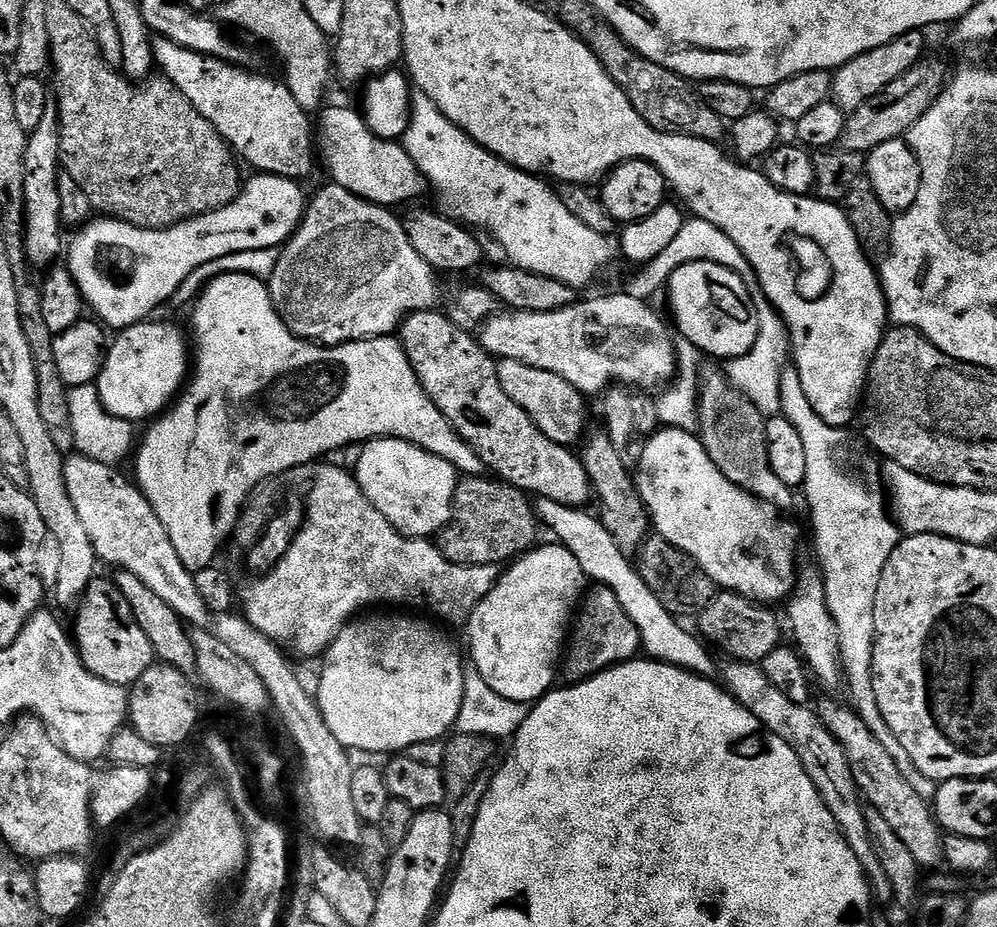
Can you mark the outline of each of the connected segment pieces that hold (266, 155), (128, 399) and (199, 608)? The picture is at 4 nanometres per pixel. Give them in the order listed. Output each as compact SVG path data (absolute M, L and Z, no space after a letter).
M156 36L153 39L152 53L159 75L174 82L174 86L178 86L182 94L186 94L190 106L198 110L198 114L202 114L202 118L206 118L206 122L210 122L214 130L218 130L218 134L228 143L233 153L241 161L244 159L252 170L269 176L285 176L297 182L303 181L303 176L311 174L312 158L314 162L314 124L309 113L304 112L298 102L294 102L294 94L290 94L287 84L279 79L276 81L268 76L259 76L256 72L247 72L247 67L239 64L230 64L226 60L178 46L165 36Z
M145 322L123 329L116 341L111 341L104 357L104 365L100 371L100 379L96 381L96 389L102 398L102 406L110 414L123 420L133 422L151 421L161 415L180 395L190 376L190 344L184 341L184 336L172 324L152 324Z
M72 454L65 459L64 473L66 474L66 490L70 492L70 502L74 502L74 510L78 510L78 518L86 530L86 538L96 551L97 561L113 564L113 569L123 570L134 574L138 582L146 582L174 614L178 614L185 625L196 630L208 630L213 627L213 617L210 615L206 602L198 594L195 578L191 570L178 558L178 550L174 550L174 542L170 542L170 534L166 534L166 526L158 522L158 514L150 506L150 502L140 492L139 487L131 479L128 480L120 473L119 467L102 462L94 462L79 454Z

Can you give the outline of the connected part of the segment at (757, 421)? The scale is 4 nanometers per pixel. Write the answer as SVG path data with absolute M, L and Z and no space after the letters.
M708 372L704 377L701 375L698 380L698 425L700 424L698 435L702 446L706 454L710 454L710 462L714 462L714 466L718 466L718 470L722 470L722 474L726 474L730 482L734 482L734 486L746 490L777 510L785 510L784 508L791 506L794 492L786 486L786 482L782 482L782 478L778 478L778 474L774 474L770 466L770 454L766 446L766 417L758 410L758 406L754 406L748 393L737 385L736 389L731 384L733 381L725 376L720 372Z

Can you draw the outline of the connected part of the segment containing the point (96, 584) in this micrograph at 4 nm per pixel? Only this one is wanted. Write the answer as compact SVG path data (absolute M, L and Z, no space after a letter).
M92 579L88 589L84 591L84 597L80 599L80 603L75 609L76 636L74 632L74 643L76 651L79 652L80 660L86 666L86 670L90 670L90 674L111 684L131 686L136 680L142 678L142 674L154 664L150 638L146 638L146 634L142 634L142 626L138 626L138 622L134 618L134 610L130 610L126 598L122 598L116 583L111 579L100 579Z

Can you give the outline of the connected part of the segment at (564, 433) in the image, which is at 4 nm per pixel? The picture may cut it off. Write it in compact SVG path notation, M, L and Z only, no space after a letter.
M500 360L496 365L498 382L502 382L502 390L510 394L510 402L514 402L524 413L554 442L565 446L576 446L581 443L588 424L588 404L585 393L579 392L566 378L558 378L558 374L538 370L526 366L522 362Z

